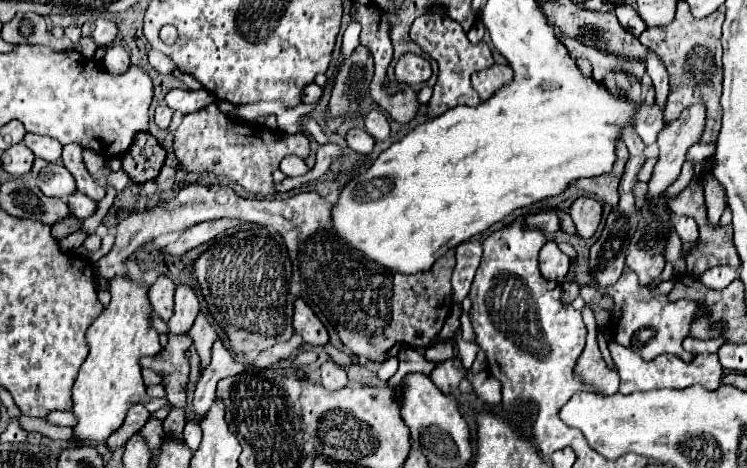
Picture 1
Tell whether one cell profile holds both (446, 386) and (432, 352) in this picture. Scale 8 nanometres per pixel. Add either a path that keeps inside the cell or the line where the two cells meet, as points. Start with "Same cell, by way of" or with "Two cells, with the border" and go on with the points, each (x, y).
Two cells, with the border (435, 365), (441, 364), (442, 362), (446, 362), (446, 360), (452, 359), (455, 355)

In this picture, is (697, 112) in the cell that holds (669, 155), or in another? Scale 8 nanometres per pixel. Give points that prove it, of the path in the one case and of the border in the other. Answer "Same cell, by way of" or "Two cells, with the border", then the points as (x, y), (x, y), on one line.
Same cell, by way of (686, 135)

